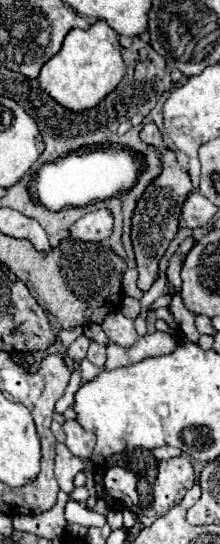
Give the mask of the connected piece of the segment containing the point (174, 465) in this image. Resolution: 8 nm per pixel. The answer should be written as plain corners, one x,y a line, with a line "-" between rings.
189,456
161,460
157,468
157,482
153,486
153,510
149,516
161,516
181,502
185,492
193,486
195,474

